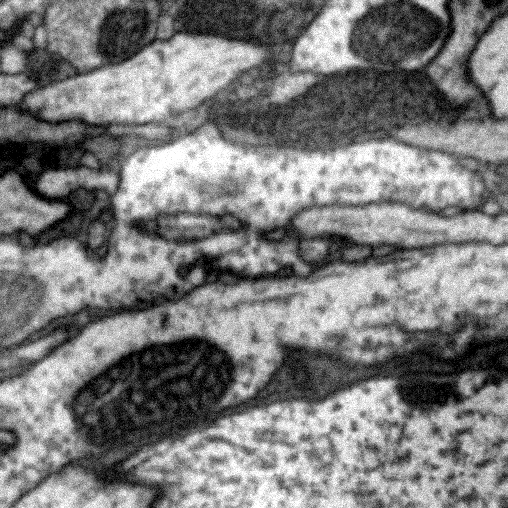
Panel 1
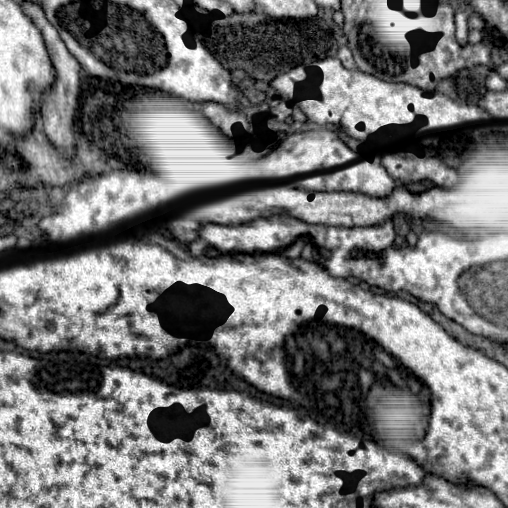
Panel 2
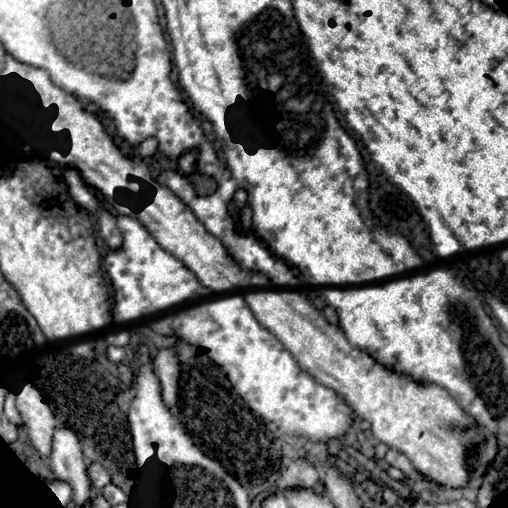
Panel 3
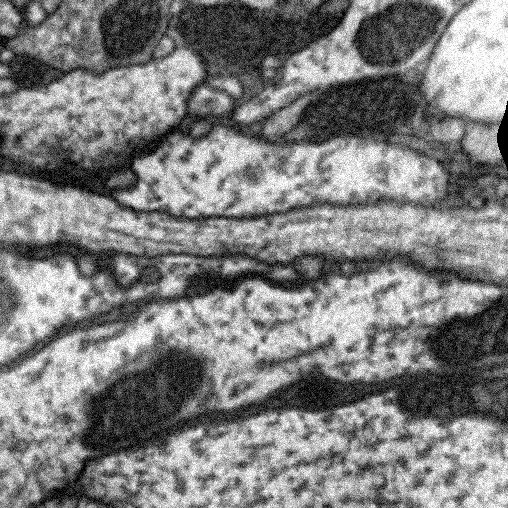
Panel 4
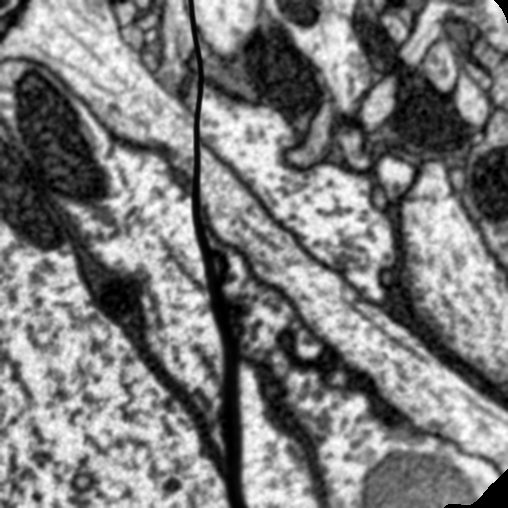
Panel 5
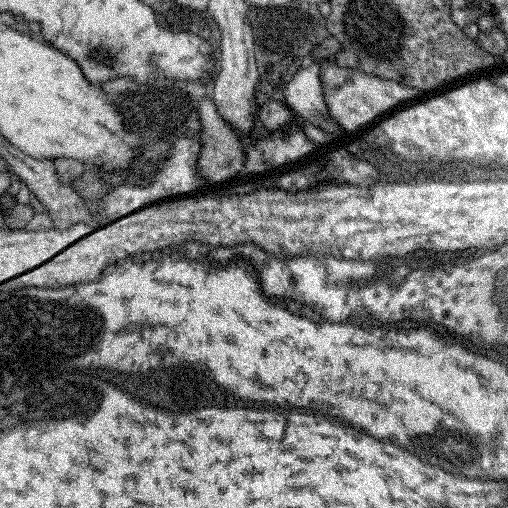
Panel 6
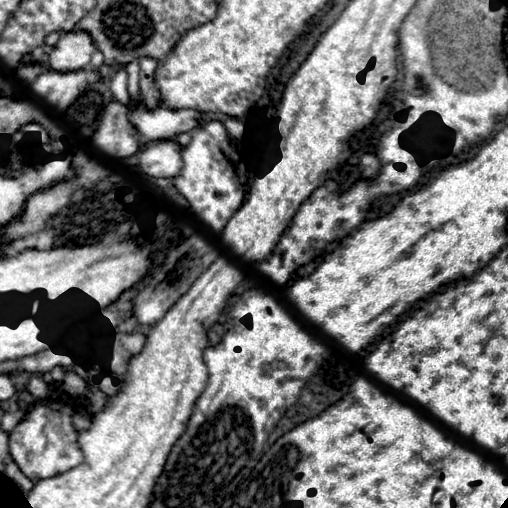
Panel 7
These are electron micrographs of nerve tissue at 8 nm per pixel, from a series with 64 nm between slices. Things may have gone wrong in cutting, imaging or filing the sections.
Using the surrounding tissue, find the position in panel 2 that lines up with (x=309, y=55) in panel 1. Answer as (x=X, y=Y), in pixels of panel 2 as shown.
(x=209, y=81)

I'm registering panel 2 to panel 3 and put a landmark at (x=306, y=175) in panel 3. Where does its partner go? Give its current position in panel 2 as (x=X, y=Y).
(x=279, y=330)

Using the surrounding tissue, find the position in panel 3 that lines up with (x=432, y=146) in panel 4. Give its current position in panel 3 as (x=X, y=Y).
(x=305, y=440)

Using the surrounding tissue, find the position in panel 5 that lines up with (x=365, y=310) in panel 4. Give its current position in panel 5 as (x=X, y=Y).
(x=153, y=200)

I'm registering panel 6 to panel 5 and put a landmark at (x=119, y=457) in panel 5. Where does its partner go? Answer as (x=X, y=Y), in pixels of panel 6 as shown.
(x=293, y=480)

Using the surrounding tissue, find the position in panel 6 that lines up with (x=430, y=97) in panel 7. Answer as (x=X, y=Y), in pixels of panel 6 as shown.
(x=478, y=282)

